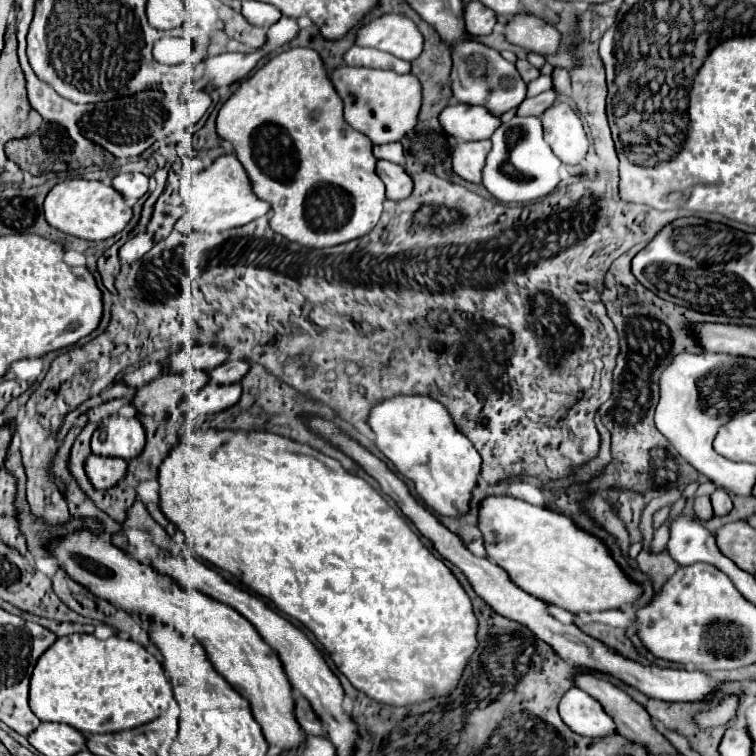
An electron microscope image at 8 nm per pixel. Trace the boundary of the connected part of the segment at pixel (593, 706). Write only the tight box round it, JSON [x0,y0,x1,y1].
[560,688,616,736]

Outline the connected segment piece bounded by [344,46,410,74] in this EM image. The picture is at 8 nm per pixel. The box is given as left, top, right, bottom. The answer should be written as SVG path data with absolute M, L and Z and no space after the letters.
M352 46L344 54L344 62L348 66L368 66L368 68L382 68L382 70L392 70L396 74L408 74L410 72L410 62L404 62L388 52L376 50L376 48L360 48Z

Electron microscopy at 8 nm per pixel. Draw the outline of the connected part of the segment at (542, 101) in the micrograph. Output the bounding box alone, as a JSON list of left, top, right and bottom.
[516,90,556,116]

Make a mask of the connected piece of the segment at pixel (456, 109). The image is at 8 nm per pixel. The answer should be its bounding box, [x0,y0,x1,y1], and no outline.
[438,104,500,142]

